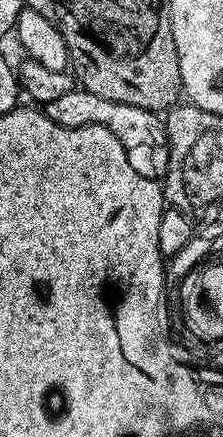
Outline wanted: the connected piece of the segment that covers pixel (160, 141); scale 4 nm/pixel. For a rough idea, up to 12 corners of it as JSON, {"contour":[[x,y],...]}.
{"contour":[[74,87],[43,111],[59,127],[102,125],[139,175],[164,178],[165,122]]}

